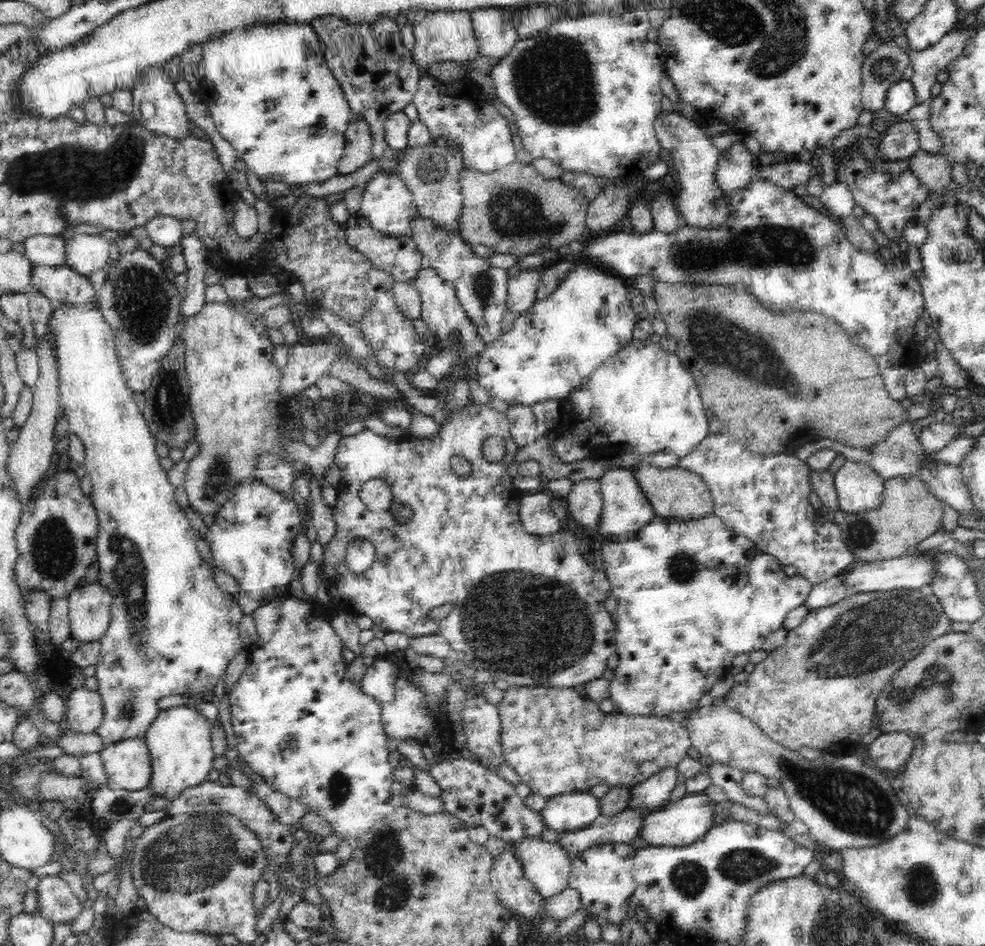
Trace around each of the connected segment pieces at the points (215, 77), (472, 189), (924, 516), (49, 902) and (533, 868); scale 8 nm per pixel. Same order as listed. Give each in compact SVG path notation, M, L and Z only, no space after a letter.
M272 19L271 21L258 21L255 25L234 27L230 31L216 31L203 44L203 72L204 80L198 90L199 100L206 104L212 120L216 123L221 135L236 149L237 158L242 158L249 170L259 176L262 182L285 182L286 184L312 184L320 183L338 175L339 160L346 148L346 132L353 112L349 102L344 96L342 86L336 76L332 75L328 64L319 50L319 37L310 22L290 21L290 19Z
M519 160L509 163L506 168L494 171L474 171L465 167L457 176L460 181L462 208L457 216L457 228L463 240L470 245L483 244L496 253L516 257L542 254L568 245L572 240L580 239L587 230L588 200L572 185L564 184L560 179L545 177L533 164L524 164Z
M896 477L884 480L883 501L872 512L845 513L840 525L841 540L852 550L856 563L899 558L911 546L942 529L942 514L946 503L927 489L927 483L916 477Z
M59 875L40 878L35 894L38 914L53 925L70 923L82 912L82 904L72 893L67 879Z
M526 838L512 845L523 863L524 874L533 882L543 900L569 888L572 858L557 843Z

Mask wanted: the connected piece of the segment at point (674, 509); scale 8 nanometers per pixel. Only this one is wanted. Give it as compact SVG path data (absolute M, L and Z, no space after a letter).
M642 462L632 469L633 480L644 493L645 500L654 509L655 516L680 519L696 519L702 515L713 514L708 485L696 473L676 467L658 467L652 463Z

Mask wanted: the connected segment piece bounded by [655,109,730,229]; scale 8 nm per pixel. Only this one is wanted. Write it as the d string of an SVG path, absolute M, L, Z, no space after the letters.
M661 109L658 112L655 131L660 139L660 146L669 150L680 178L680 194L676 196L675 203L678 207L677 212L684 216L688 226L706 229L720 227L730 213L730 197L724 195L714 177L722 151L706 138L706 134L698 128L696 122L686 120L686 117L673 110Z

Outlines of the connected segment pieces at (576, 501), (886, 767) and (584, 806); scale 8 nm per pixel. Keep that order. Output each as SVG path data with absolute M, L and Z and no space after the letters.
M586 478L572 484L572 490L568 490L568 496L563 498L568 514L592 533L597 532L597 523L600 522L601 496L600 481Z
M880 733L867 746L867 762L882 772L903 768L912 755L916 740L917 737L908 733Z
M588 792L562 794L547 801L540 811L546 828L557 833L576 833L587 829L603 814L600 800Z

